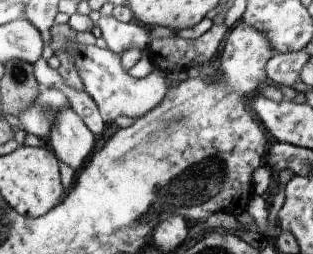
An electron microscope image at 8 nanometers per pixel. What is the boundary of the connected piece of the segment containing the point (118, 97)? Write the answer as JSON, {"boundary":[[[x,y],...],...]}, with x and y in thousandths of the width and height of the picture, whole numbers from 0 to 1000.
{"boundary":[[[284,177],[249,181],[227,201],[272,358],[307,402],[335,488],[367,484],[383,453],[428,472],[450,465],[524,398],[546,335],[534,307],[514,303],[511,287],[495,280],[482,280],[460,311],[415,303],[387,256],[383,217],[355,205],[345,189],[316,193],[304,177]]]}

